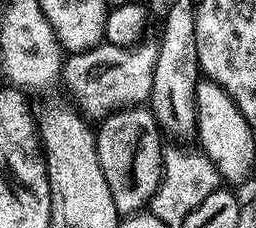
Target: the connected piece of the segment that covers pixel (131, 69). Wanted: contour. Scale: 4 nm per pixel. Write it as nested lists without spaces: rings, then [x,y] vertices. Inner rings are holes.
[[[155,39],[143,40],[131,46],[101,42],[95,48],[67,57],[66,68],[72,71],[72,84],[80,91],[81,98],[88,100],[96,118],[103,118],[124,105],[139,105],[151,97],[160,46]]]

